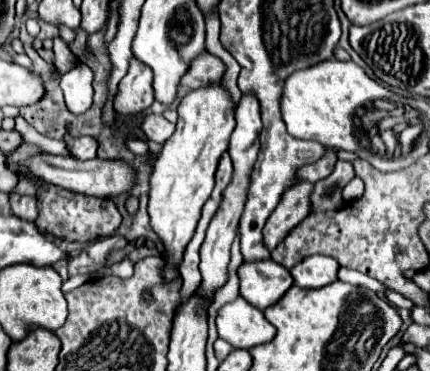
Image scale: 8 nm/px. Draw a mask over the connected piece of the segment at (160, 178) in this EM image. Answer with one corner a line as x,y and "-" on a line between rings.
222,78
220,82
214,82
214,86
202,86
202,90
188,92
178,104
176,130
154,162
148,212
154,232
166,246
166,280
178,276
178,264
182,260
184,248
192,240
200,220
200,210
214,188
214,172
218,160
222,152
226,152
228,138
236,124
234,110
236,102
232,100
228,88
222,86

